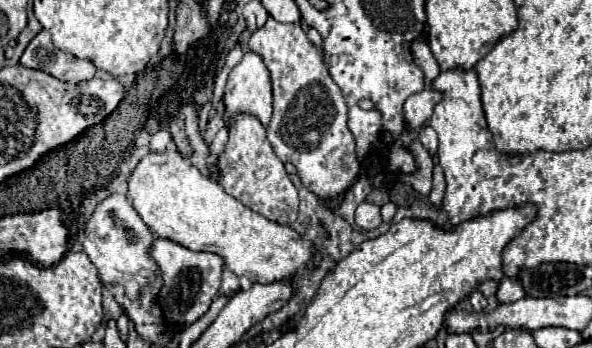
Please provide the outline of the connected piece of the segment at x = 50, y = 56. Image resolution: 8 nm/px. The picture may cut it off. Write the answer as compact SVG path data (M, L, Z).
M41 30L27 46L27 50L21 56L21 64L27 68L35 68L41 72L47 72L55 76L61 82L79 84L93 80L97 74L97 68L89 60L79 60L59 48L53 46L51 34L47 30Z

